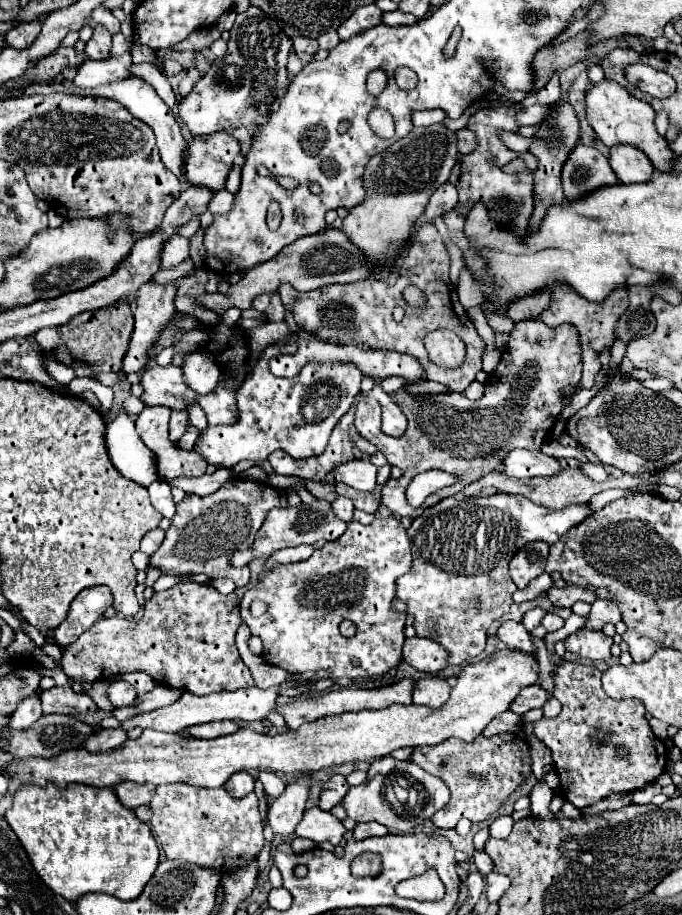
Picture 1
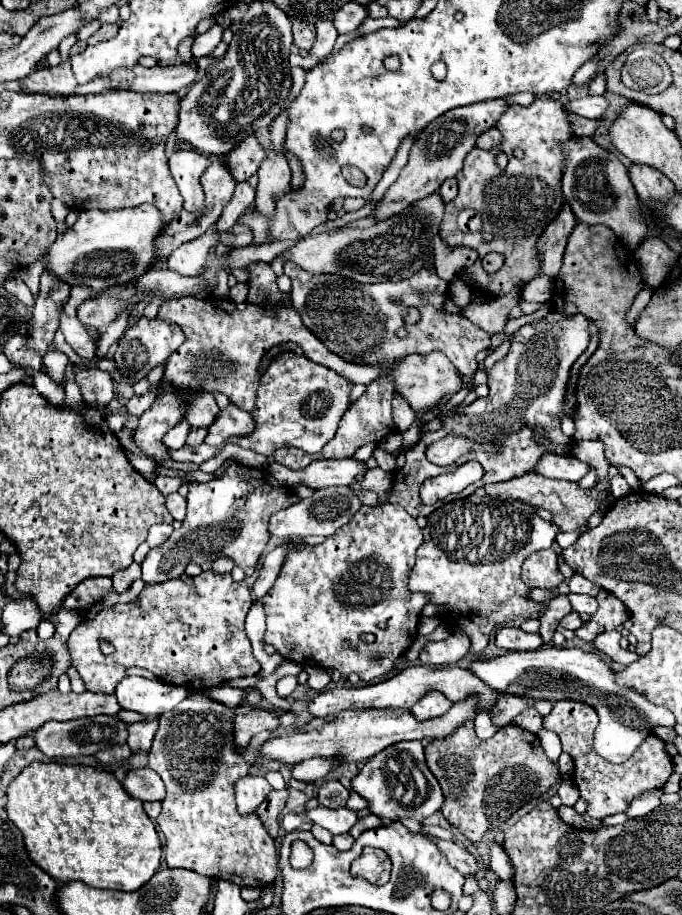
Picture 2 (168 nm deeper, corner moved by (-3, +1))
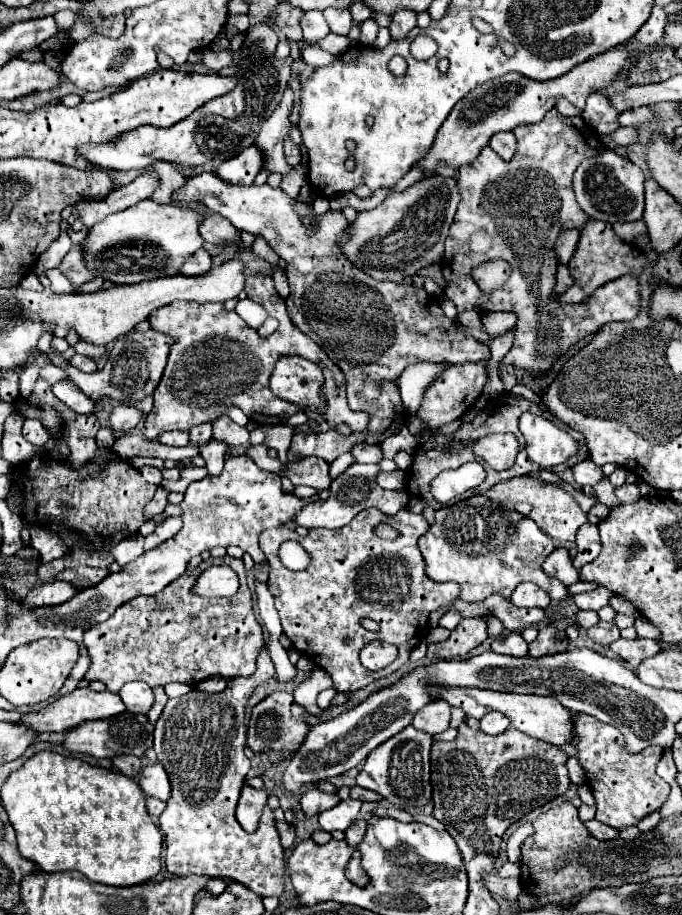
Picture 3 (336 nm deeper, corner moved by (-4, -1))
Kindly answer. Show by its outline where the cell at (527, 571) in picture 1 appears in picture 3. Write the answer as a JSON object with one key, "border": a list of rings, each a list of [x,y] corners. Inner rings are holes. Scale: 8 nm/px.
{"border":[[[556,548],[548,558],[546,562],[542,564],[542,570],[544,574],[550,574],[552,578],[558,578],[562,584],[570,586],[574,582],[578,582],[578,570],[572,566],[572,560],[570,560],[570,554],[566,548]]]}

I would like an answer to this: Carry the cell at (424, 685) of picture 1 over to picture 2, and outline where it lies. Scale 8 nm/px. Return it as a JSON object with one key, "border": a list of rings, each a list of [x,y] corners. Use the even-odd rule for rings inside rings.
{"border":[[[429,692],[429,696],[423,696],[413,708],[411,714],[417,720],[429,720],[429,718],[437,718],[443,716],[449,708],[451,708],[451,700],[447,696],[441,696],[441,692]]]}

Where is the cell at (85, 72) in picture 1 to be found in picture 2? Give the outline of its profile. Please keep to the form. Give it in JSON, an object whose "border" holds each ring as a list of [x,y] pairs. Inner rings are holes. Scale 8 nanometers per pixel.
{"border":[[[197,60],[189,64],[171,64],[171,66],[155,66],[143,68],[133,66],[129,70],[111,72],[93,84],[77,86],[75,94],[99,94],[109,88],[133,88],[135,92],[179,92],[181,88],[189,88],[197,82]]]}

